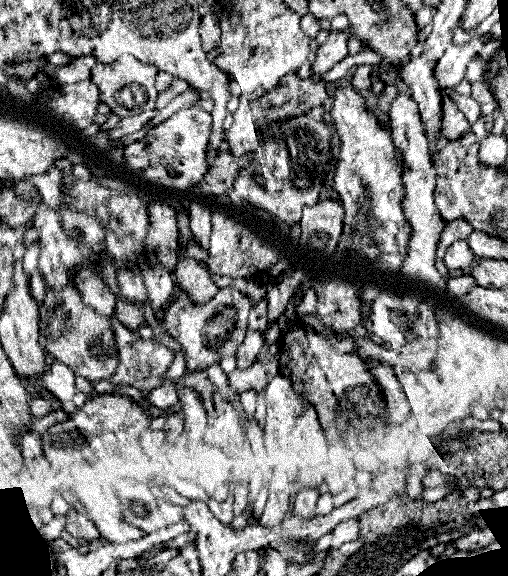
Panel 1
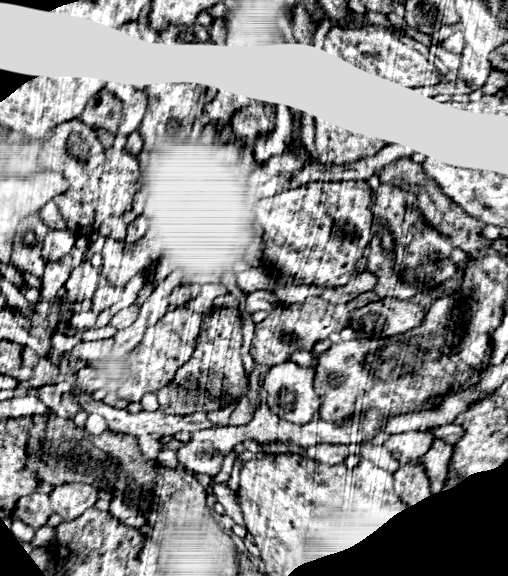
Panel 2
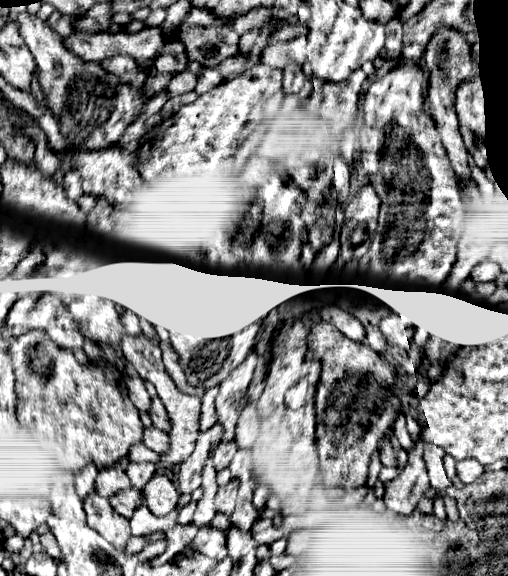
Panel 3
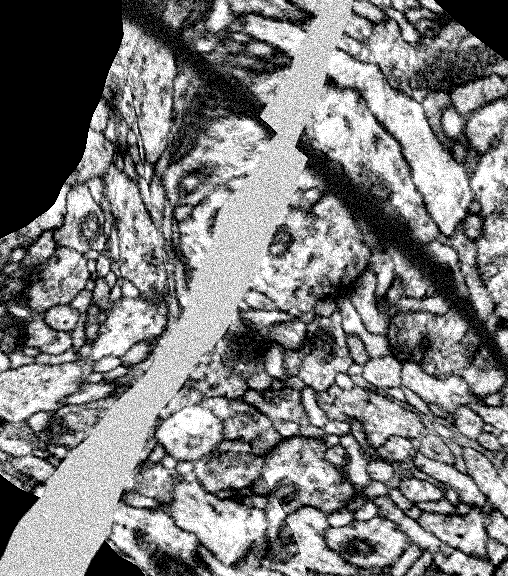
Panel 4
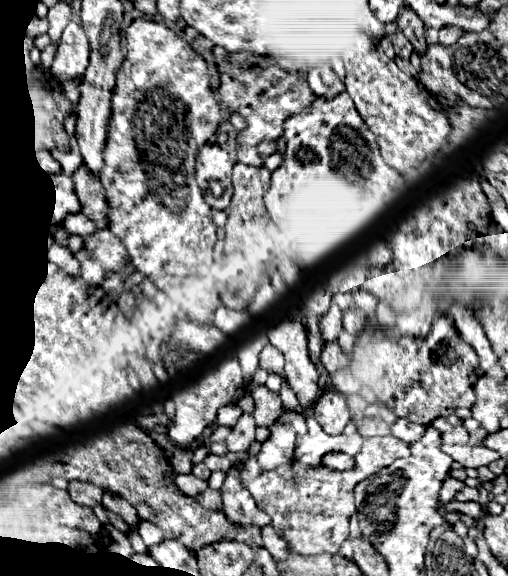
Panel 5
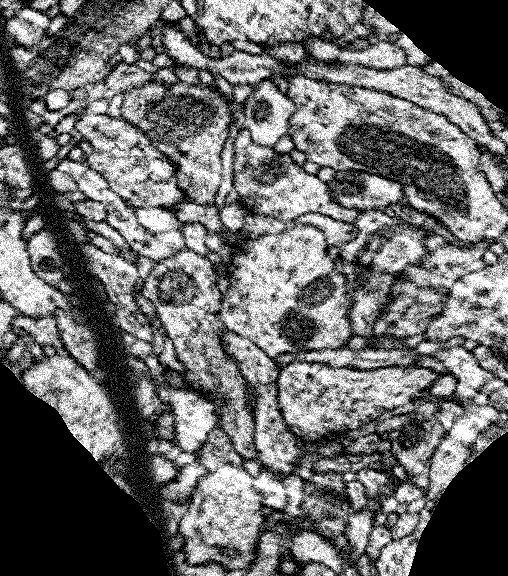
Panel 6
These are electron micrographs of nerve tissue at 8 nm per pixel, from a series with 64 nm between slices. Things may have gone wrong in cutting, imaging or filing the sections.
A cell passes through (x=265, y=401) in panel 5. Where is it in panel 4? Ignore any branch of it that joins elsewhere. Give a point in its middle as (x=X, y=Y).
(x=507, y=500)

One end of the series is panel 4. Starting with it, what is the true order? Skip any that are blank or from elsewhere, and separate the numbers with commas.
4, 1, 2, 6, 3, 5

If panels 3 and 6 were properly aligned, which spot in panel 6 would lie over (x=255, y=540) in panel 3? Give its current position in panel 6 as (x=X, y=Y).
(x=48, y=138)

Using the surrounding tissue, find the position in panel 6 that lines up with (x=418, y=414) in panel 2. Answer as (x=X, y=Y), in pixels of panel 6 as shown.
(x=390, y=89)

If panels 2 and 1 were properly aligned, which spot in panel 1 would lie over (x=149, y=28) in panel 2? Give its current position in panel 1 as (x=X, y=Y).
(x=30, y=358)

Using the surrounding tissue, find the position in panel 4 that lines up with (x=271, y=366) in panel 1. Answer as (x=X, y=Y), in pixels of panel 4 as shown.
(x=389, y=355)

